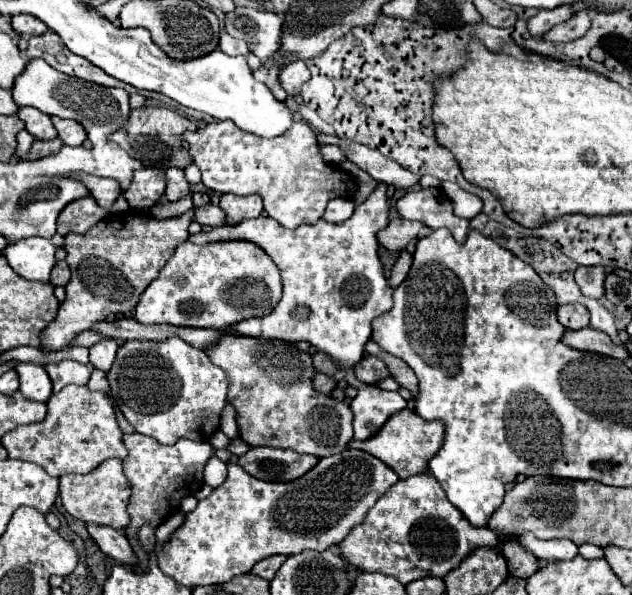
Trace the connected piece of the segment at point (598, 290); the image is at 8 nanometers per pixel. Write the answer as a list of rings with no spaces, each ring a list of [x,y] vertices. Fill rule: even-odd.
[[[579,266],[575,272],[575,282],[581,294],[589,298],[601,298],[605,294],[605,268],[603,266]]]

